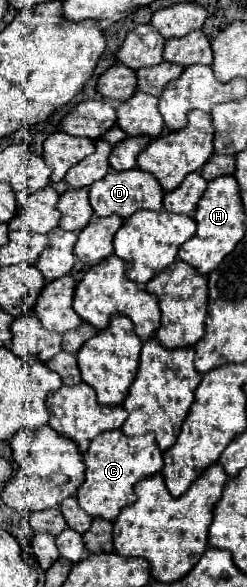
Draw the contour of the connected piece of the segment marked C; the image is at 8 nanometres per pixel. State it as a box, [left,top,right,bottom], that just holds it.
[76,430,164,522]

